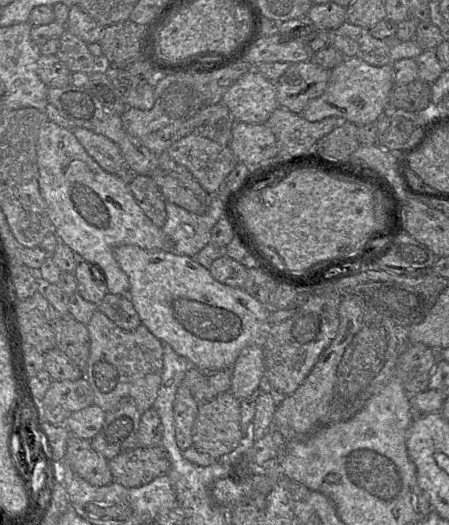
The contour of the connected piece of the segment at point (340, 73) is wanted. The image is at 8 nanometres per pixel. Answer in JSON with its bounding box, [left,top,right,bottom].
[301,58,393,127]

